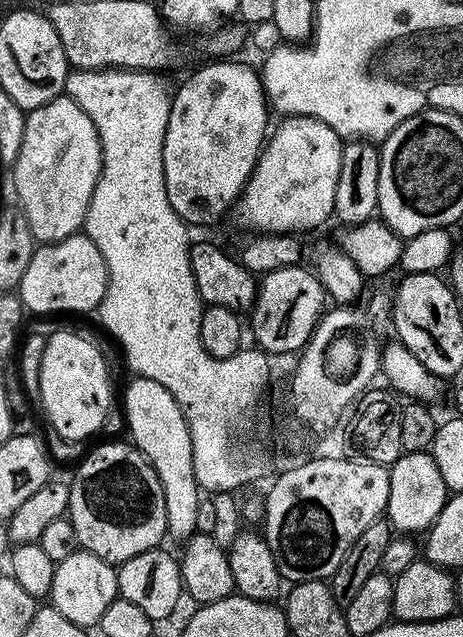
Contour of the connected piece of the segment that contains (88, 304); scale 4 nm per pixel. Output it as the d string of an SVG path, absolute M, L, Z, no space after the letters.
M77 233L57 243L37 246L18 286L20 302L29 312L48 315L51 311L92 311L99 308L108 288L106 261L90 241L90 237Z

